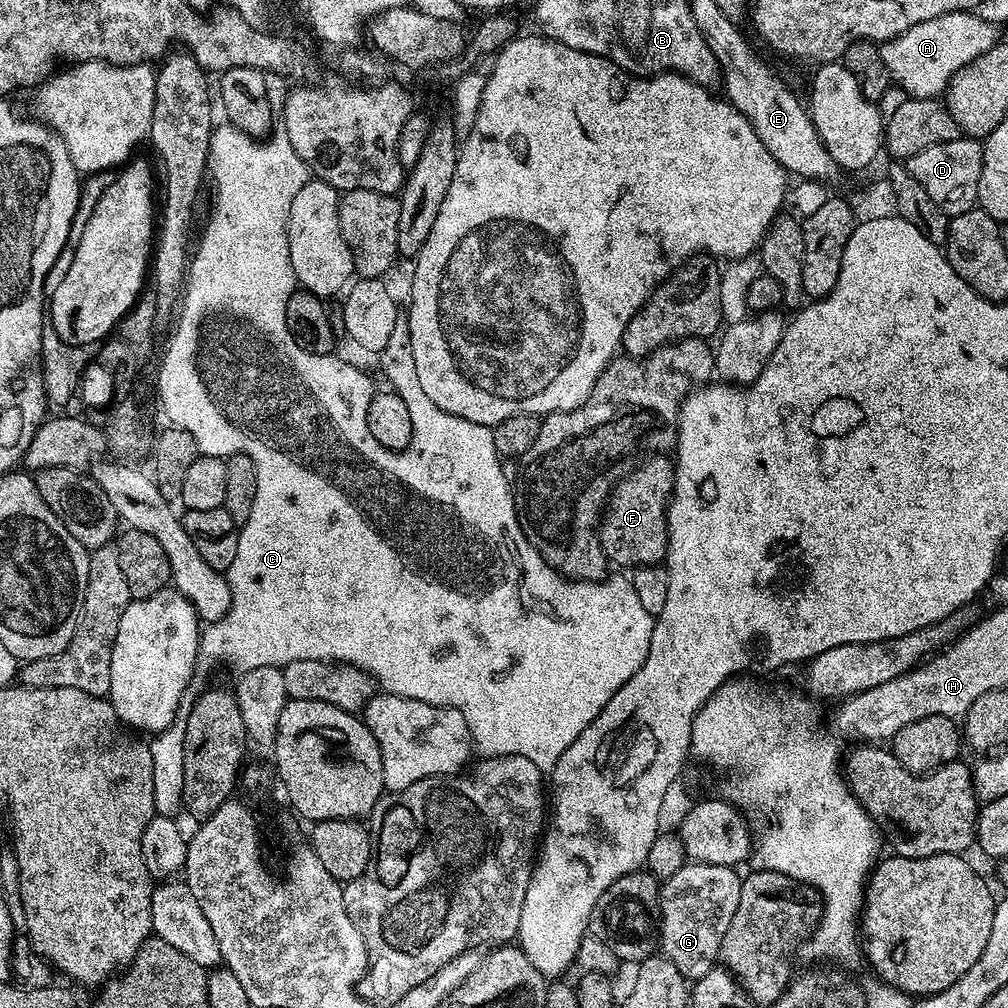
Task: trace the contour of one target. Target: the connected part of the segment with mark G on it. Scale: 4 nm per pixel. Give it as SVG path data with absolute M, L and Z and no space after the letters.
M688 862L660 885L658 948L665 958L678 966L678 970L689 982L702 979L710 969L717 967L722 938L726 938L726 926L730 926L730 918L734 918L734 910L738 910L742 879L741 873L738 873L736 868Z

